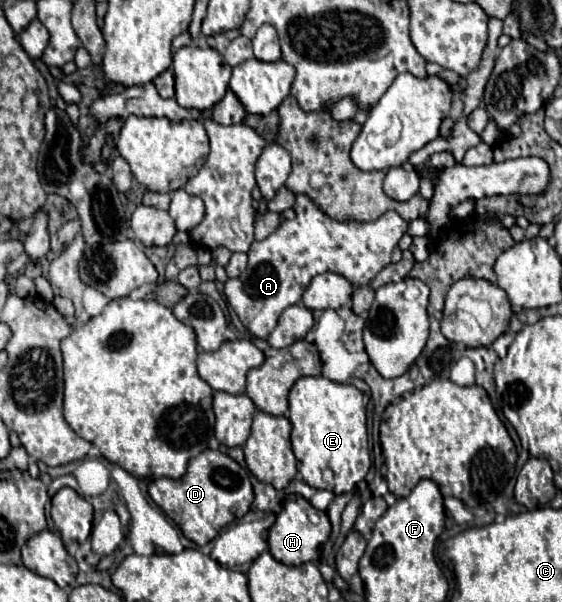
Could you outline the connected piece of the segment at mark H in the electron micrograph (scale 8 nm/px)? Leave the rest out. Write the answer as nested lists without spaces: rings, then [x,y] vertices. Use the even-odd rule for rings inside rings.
[[[289,495],[283,503],[281,513],[277,515],[275,523],[269,529],[267,543],[271,555],[285,565],[301,565],[307,561],[313,561],[319,555],[319,547],[329,539],[331,533],[331,523],[327,519],[327,513],[317,511],[307,499],[301,495]],[[311,519],[319,519],[317,523],[311,523]]]

